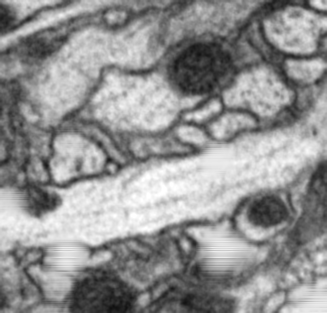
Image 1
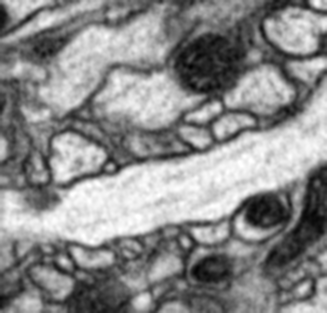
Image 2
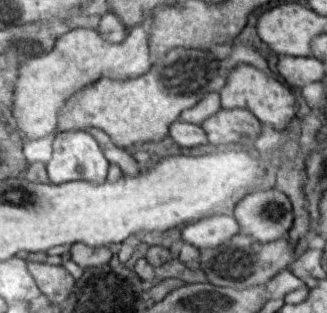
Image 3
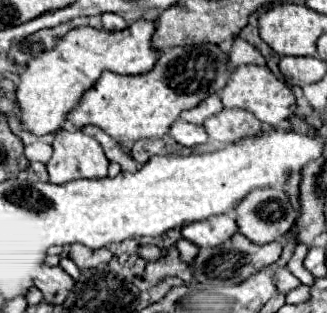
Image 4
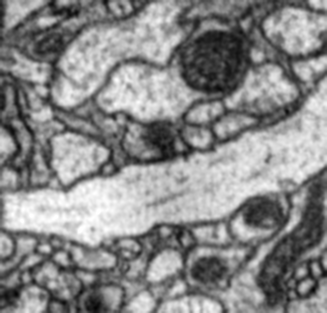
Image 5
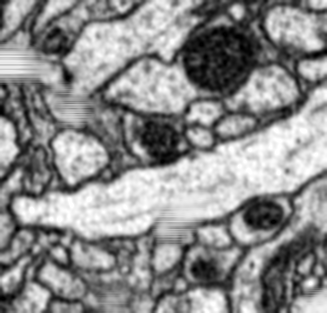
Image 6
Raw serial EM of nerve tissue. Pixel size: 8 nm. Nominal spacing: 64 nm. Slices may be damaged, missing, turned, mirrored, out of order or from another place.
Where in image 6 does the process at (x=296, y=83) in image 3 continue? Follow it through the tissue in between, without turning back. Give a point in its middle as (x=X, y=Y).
(x=314, y=70)

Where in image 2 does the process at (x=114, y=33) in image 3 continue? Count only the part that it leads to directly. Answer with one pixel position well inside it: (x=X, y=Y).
(x=115, y=13)

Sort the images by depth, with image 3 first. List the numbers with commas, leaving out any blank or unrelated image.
3, 4, 1, 2, 5, 6

